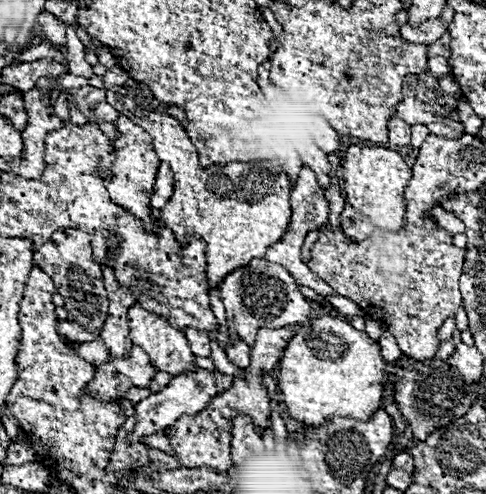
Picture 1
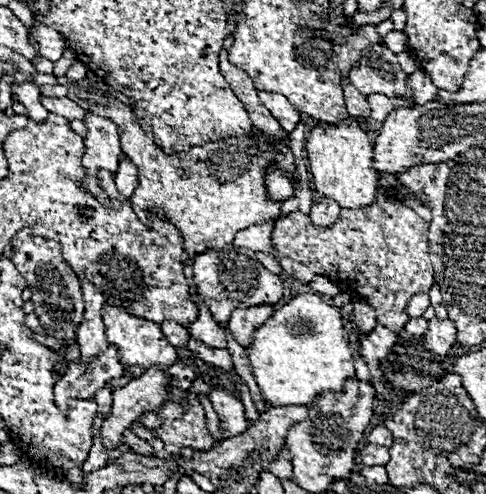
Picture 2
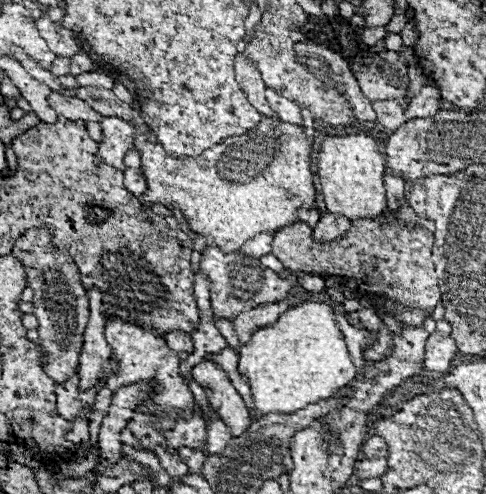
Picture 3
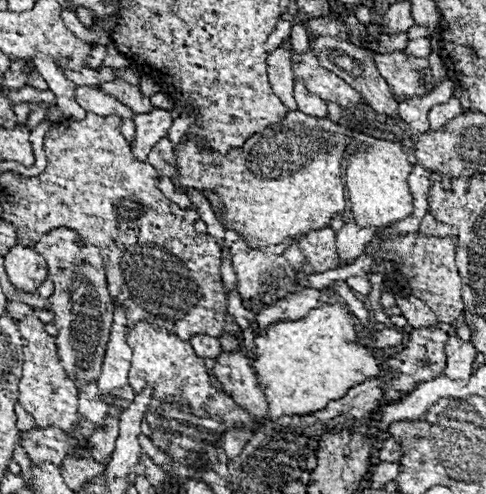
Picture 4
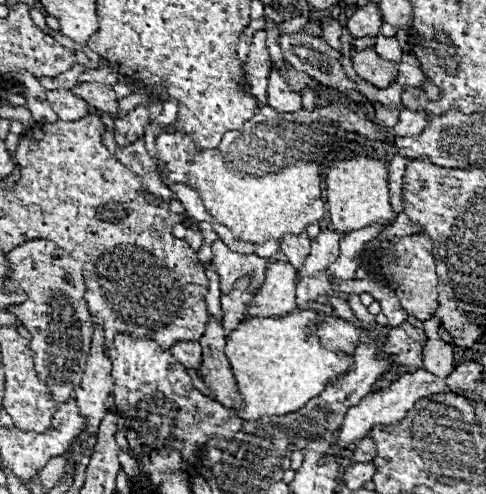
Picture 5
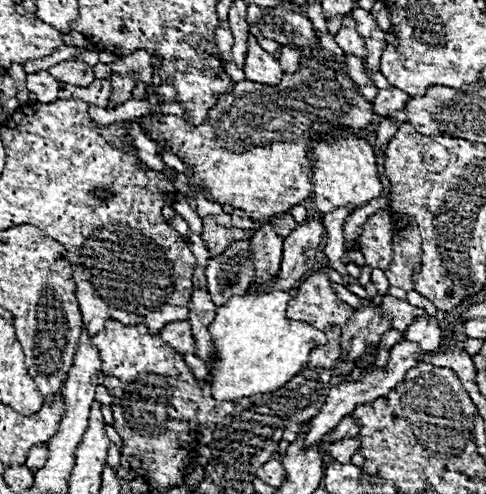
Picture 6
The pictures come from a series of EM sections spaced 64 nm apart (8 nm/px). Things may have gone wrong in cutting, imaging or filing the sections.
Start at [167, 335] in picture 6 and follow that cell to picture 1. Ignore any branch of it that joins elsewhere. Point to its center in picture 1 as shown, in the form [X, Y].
[199, 341]

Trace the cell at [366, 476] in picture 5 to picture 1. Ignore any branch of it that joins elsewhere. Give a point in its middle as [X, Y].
[398, 479]

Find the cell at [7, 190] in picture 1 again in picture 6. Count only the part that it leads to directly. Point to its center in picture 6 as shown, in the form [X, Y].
[60, 175]

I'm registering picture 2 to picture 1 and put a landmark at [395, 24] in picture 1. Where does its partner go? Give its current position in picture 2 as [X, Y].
[349, 0]

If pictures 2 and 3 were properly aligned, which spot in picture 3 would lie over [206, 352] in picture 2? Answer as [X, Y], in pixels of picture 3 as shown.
[208, 357]

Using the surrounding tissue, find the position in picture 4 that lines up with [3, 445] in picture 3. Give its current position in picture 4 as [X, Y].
[23, 439]

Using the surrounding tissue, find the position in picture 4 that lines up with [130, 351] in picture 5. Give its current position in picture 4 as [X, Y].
[152, 347]

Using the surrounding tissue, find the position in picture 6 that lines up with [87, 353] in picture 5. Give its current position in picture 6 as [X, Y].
[74, 335]

